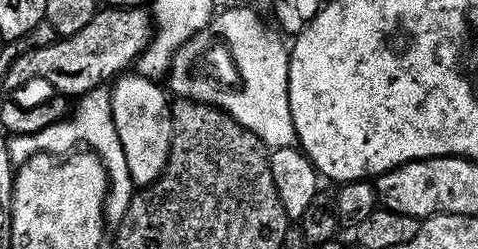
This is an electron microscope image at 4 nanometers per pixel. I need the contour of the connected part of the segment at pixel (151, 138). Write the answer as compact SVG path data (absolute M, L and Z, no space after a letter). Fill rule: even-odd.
M141 76L130 77L123 77L113 87L112 128L118 134L119 144L124 148L124 156L128 156L128 172L135 187L145 188L161 181L162 174L170 163L170 149L174 144L174 116L171 99L166 99L167 91L162 91L157 81Z

